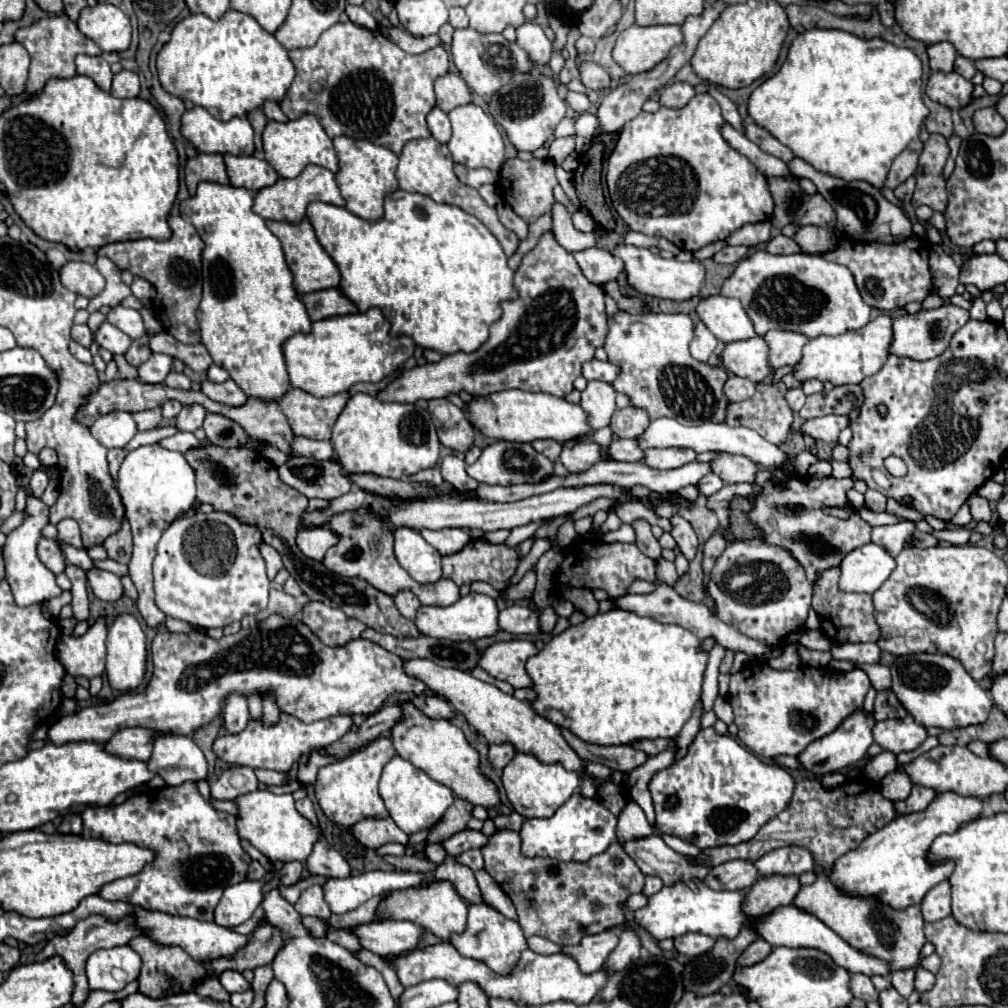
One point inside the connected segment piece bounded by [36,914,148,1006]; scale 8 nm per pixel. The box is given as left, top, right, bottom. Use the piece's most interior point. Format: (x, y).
(96, 932)

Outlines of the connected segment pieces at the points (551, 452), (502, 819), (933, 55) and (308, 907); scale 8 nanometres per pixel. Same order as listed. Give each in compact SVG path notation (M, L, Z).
M534 440L532 448L536 452L542 452L550 460L556 460L560 456L560 452L562 452L562 444L556 442L556 440Z
M512 812L510 816L504 816L504 814L500 814L500 816L494 816L494 824L496 824L496 828L508 828L508 830L520 830L520 826L526 822L528 818L524 818L522 814L518 814L518 812Z
M950 42L930 44L928 46L928 56L930 56L930 68L934 72L952 72L954 70L956 50Z
M316 884L316 886L310 886L306 888L298 902L296 902L296 910L302 914L302 916L316 916L320 920L330 920L330 908L326 906L324 902L324 896L322 896L322 888Z

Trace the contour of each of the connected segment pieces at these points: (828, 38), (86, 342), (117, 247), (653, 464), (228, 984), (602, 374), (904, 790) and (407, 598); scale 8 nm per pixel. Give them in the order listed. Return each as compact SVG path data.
M814 28L798 34L790 46L780 72L764 80L748 100L748 114L776 140L786 144L798 158L820 172L842 176L842 180L866 180L874 184L891 203L902 208L893 190L884 186L892 160L920 134L928 116L922 102L922 62L908 50L882 38L860 38L844 30Z
M86 324L84 326L72 326L72 338L78 344L86 346L86 348L90 348L90 344L92 344L92 332L90 332L90 328Z
M170 216L172 238L158 242L152 238L140 238L130 242L118 242L98 248L98 256L110 258L120 270L130 270L134 276L146 278L158 292L158 318L182 344L200 342L200 328L196 320L196 310L202 294L202 250L204 242L196 228L182 216Z
M648 448L646 450L646 464L650 468L680 468L688 462L696 460L696 452L690 448Z
M232 970L222 972L220 984L222 984L228 992L246 992L246 990L252 988L252 984L250 984L240 972L232 972Z
M590 360L584 364L582 368L582 376L586 380L602 380L602 382L614 382L618 376L618 366L610 364L610 362L600 362L600 360Z
M890 772L882 778L880 782L880 792L882 796L890 798L890 800L904 800L908 794L910 794L910 788L912 788L912 780L906 772Z
M400 590L396 596L394 596L394 604L396 608L400 610L402 616L406 616L408 620L414 618L416 610L420 608L420 600L410 592L410 590Z

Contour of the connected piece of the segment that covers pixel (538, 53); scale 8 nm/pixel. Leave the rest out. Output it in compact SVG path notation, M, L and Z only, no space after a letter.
M528 20L516 28L516 34L518 34L518 38L516 38L518 46L522 46L526 52L530 52L530 58L536 64L548 64L550 54L552 54L552 44L544 36L540 24L536 24L534 20Z

